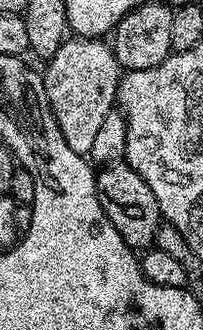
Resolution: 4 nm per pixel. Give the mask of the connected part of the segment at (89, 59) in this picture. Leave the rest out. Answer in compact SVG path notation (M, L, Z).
M67 38L44 65L47 102L71 150L88 154L103 118L114 111L117 83L123 75L112 47L101 38Z

